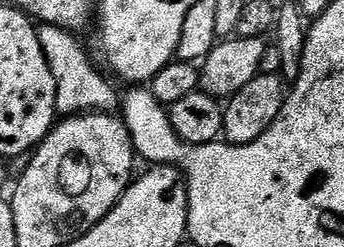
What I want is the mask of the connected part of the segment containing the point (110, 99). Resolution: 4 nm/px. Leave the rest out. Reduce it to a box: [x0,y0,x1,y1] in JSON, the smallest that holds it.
[37,30,119,117]

